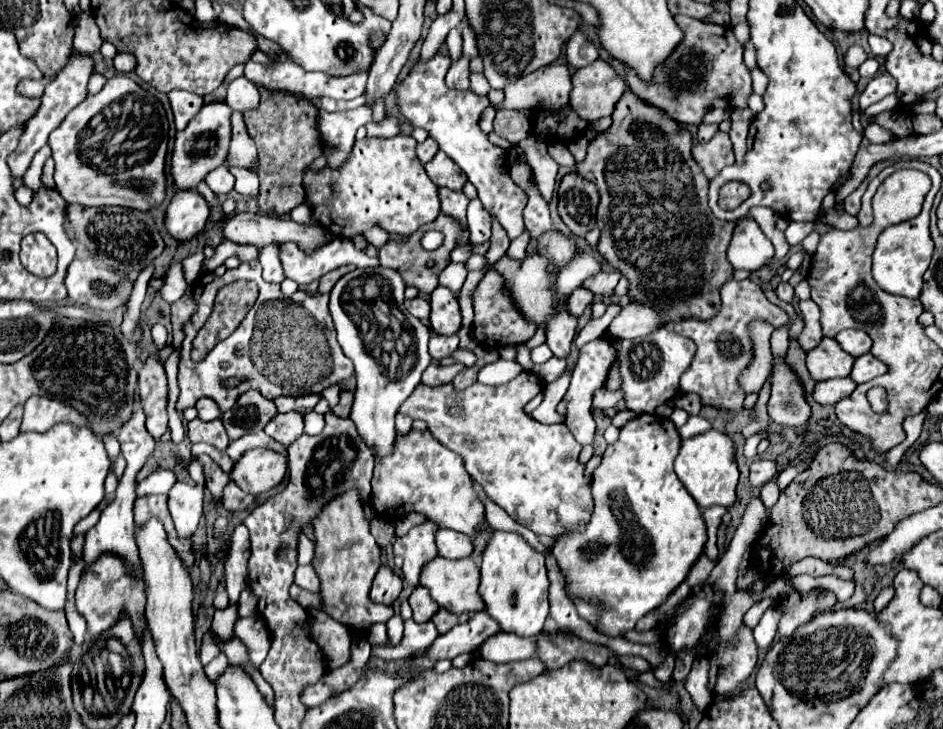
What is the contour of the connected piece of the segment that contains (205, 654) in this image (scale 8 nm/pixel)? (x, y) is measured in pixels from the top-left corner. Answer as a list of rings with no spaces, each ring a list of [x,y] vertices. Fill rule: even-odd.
[[[206,633],[200,648],[200,661],[203,666],[206,666],[210,661],[212,661],[212,659],[214,659],[214,657],[218,657],[218,649],[216,649],[216,645],[212,643],[210,633]]]

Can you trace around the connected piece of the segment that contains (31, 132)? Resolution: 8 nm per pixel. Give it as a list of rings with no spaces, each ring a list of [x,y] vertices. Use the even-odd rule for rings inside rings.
[[[72,49],[72,55],[68,57],[68,65],[64,69],[60,69],[54,79],[50,81],[50,85],[46,85],[44,89],[44,95],[42,95],[42,103],[40,103],[40,109],[30,117],[30,121],[26,123],[26,131],[24,131],[24,137],[20,137],[20,145],[18,149],[8,157],[8,165],[12,169],[12,175],[14,177],[22,177],[24,171],[28,169],[32,157],[36,155],[36,149],[44,147],[48,143],[48,135],[64,121],[64,117],[84,101],[86,97],[86,85],[88,85],[88,79],[90,75],[94,73],[96,69],[96,59],[94,55],[88,55],[88,53],[80,53],[76,49]]]

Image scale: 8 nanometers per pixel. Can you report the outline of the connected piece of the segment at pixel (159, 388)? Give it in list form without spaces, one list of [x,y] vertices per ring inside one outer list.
[[[150,353],[138,373],[140,405],[146,415],[146,429],[158,441],[168,431],[168,377],[158,353]]]

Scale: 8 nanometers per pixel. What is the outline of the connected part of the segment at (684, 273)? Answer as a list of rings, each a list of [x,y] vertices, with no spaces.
[[[626,91],[620,101],[616,103],[616,109],[612,113],[614,123],[610,125],[608,131],[604,131],[600,137],[596,137],[590,145],[588,145],[588,155],[582,163],[578,163],[578,175],[582,175],[584,179],[592,181],[598,187],[600,193],[600,205],[598,205],[598,229],[600,229],[600,241],[598,241],[598,251],[604,255],[604,259],[614,265],[618,271],[622,271],[628,279],[630,279],[630,297],[632,301],[644,303],[654,307],[666,323],[674,323],[678,321],[678,317],[700,317],[700,319],[708,319],[716,313],[716,309],[720,309],[720,295],[718,289],[720,285],[724,285],[724,281],[732,279],[732,267],[726,259],[726,247],[732,239],[732,229],[734,223],[728,221],[720,221],[712,215],[710,207],[708,207],[708,185],[706,185],[706,177],[702,173],[702,169],[696,165],[690,147],[692,147],[692,135],[688,129],[680,127],[676,121],[672,121],[664,111],[644,103],[640,97],[636,97],[634,93]]]

